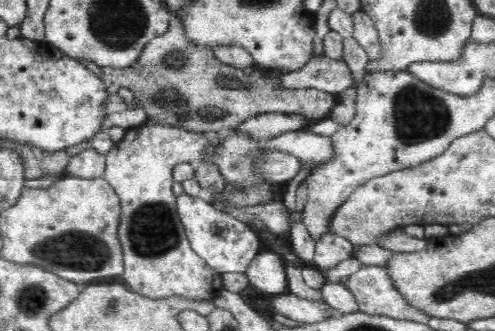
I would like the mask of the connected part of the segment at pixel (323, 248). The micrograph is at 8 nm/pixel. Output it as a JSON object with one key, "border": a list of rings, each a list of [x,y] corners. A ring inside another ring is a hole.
{"border":[[[327,233],[316,240],[314,263],[316,268],[327,270],[353,256],[355,245],[342,236]]]}

